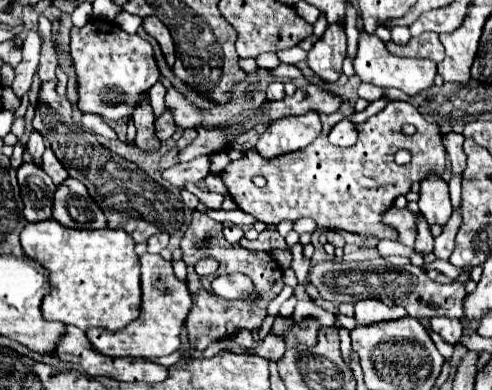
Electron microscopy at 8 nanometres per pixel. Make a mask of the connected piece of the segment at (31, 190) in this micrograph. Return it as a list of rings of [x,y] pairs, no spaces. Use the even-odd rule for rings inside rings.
[[[24,163],[18,169],[18,183],[24,201],[24,219],[28,223],[38,223],[52,219],[52,199],[56,185],[48,175],[32,163]]]

